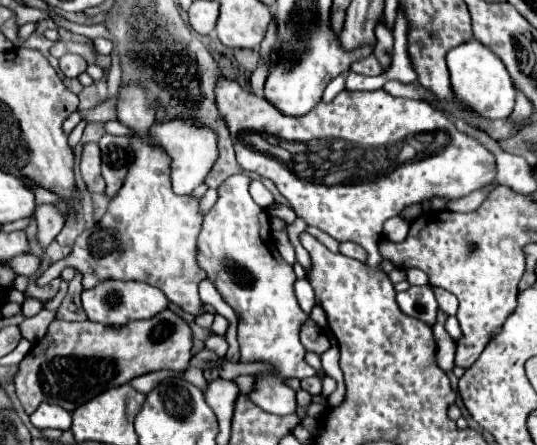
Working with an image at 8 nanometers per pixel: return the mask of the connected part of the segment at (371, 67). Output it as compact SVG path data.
M373 53L367 58L353 63L351 65L351 70L366 76L378 76L384 73L380 63Z

